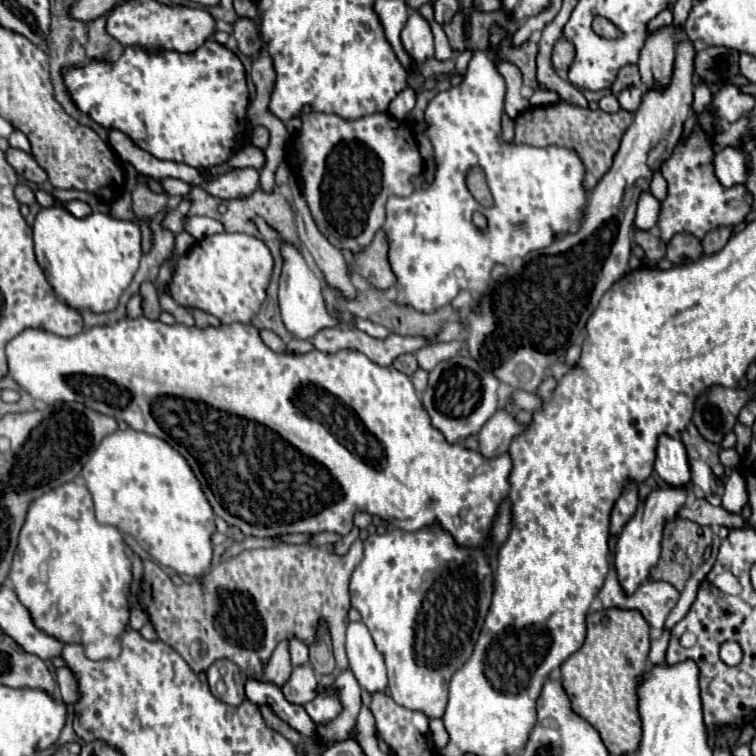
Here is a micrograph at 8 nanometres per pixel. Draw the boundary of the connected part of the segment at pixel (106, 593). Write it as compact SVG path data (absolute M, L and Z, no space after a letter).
M66 482L30 504L8 578L12 580L22 606L30 610L38 630L64 644L82 644L90 660L118 658L120 636L124 634L130 618L128 590L132 582L132 562L124 552L120 530L96 520L92 498L84 484Z

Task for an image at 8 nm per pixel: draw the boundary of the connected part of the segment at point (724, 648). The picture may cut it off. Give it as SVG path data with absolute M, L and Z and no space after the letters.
M726 641L721 645L719 655L728 666L736 666L741 662L743 652L737 642Z

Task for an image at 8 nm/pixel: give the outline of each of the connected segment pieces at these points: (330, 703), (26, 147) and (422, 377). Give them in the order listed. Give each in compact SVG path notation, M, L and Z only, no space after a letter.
M330 692L330 694L326 694L326 696L318 694L318 696L316 696L312 702L308 702L304 708L306 708L306 712L310 714L310 718L312 718L314 722L324 724L324 722L328 722L328 720L332 720L332 718L338 716L338 712L340 712L340 702L338 702L338 696L336 696L334 692Z
M14 130L14 132L8 136L8 144L10 144L12 148L20 148L20 150L24 150L24 152L30 152L30 142L28 142L28 138L26 138L20 130Z
M418 368L418 370L414 372L414 376L412 376L412 384L414 384L416 392L422 394L422 390L426 390L426 386L428 386L428 372L422 370L422 368Z

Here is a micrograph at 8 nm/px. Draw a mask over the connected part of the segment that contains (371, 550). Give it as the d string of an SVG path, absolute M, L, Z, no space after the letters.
M424 528L418 532L392 530L386 534L370 534L364 540L364 560L350 578L350 600L362 614L362 622L368 626L378 652L384 656L388 690L396 704L424 712L430 720L442 718L442 710L446 710L446 686L454 670L458 670L458 666L470 658L470 650L474 650L492 590L492 568L486 552L458 548L452 536L442 528Z

